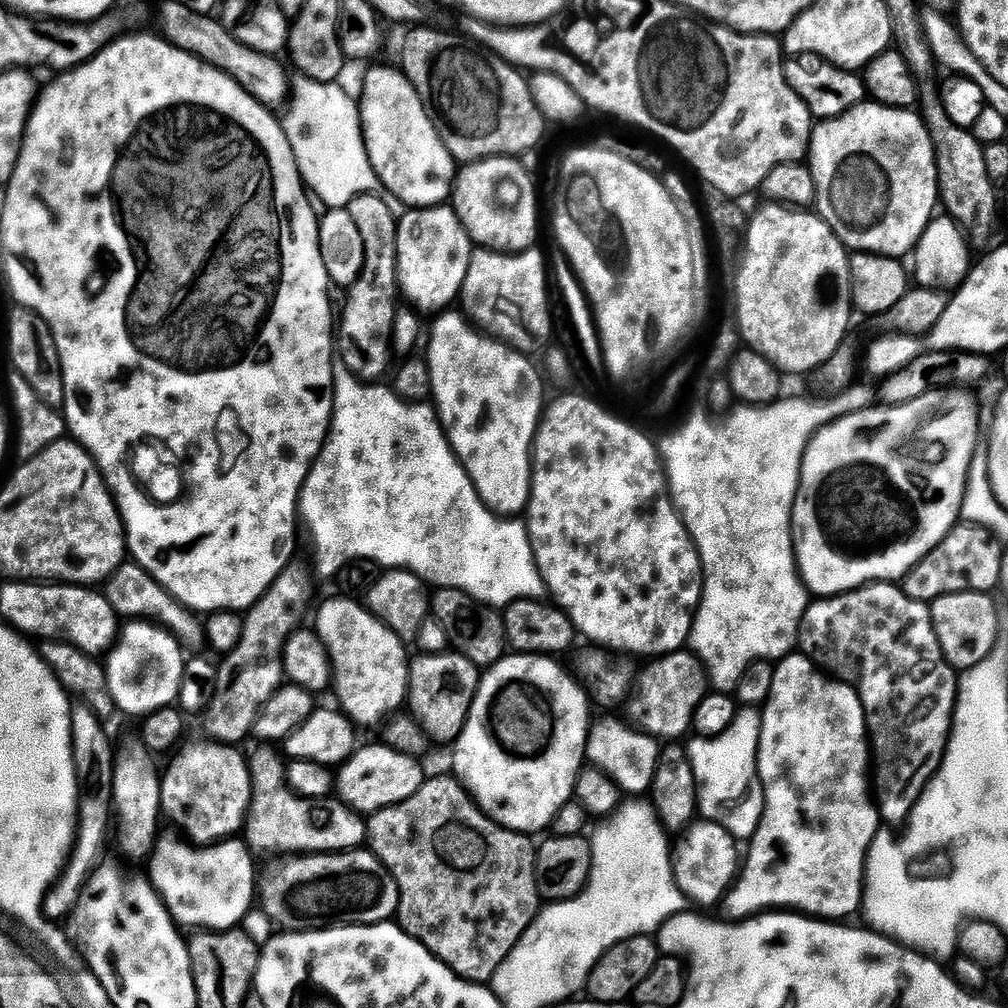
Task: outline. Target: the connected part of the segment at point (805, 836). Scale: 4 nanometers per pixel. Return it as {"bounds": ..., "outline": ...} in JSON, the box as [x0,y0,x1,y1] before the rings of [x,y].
{"bounds":[722,654,882,922],"outline":[[[793,654],[791,656],[785,656],[783,660],[779,661],[774,667],[774,686],[770,686],[770,698],[768,703],[763,705],[762,717],[760,719],[760,753],[756,755],[756,768],[760,771],[760,783],[765,785],[764,790],[764,813],[760,819],[760,825],[756,828],[756,833],[753,834],[750,843],[746,848],[746,859],[743,861],[742,867],[738,872],[738,879],[733,883],[732,887],[729,888],[727,896],[722,901],[722,909],[729,921],[739,922],[755,917],[757,914],[763,913],[765,910],[795,910],[800,914],[807,914],[812,918],[823,918],[828,922],[840,922],[845,918],[844,916],[852,916],[861,911],[862,901],[864,898],[864,870],[868,862],[868,851],[870,846],[874,842],[877,832],[881,831],[882,821],[880,818],[879,807],[874,803],[873,793],[870,791],[870,741],[868,739],[868,725],[864,722],[864,707],[860,701],[860,695],[856,693],[855,687],[850,684],[842,684],[835,678],[829,678],[817,665],[813,664],[810,656],[803,654]]]}

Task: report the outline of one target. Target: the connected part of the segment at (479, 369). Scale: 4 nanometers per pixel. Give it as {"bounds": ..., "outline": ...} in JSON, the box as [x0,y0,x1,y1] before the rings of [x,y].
{"bounds":[426,311,546,518],"outline":[[[445,311],[433,319],[436,320],[432,324],[436,340],[429,342],[426,353],[428,369],[432,372],[431,399],[440,425],[448,433],[448,444],[467,470],[482,503],[501,518],[516,518],[527,509],[532,496],[532,445],[546,407],[544,388],[525,353],[474,330],[459,311],[452,311]]]}

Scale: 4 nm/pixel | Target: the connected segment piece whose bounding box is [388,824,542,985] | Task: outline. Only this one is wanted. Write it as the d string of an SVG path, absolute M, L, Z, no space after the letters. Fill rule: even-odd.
M495 824L492 828L486 828L486 838L488 838L488 854L480 856L480 864L470 862L470 874L466 876L466 884L462 886L440 886L444 878L440 862L434 862L434 858L426 854L416 854L410 856L410 864L404 862L400 868L388 868L388 872L398 882L400 891L400 905L396 911L398 923L404 931L409 932L413 938L427 946L448 967L454 970L463 980L470 980L474 984L487 985L492 976L506 962L510 950L518 946L522 934L535 922L540 915L542 901L538 882L536 881L536 849L537 845L532 844L533 837L523 832L515 832L509 828L503 828L500 824Z

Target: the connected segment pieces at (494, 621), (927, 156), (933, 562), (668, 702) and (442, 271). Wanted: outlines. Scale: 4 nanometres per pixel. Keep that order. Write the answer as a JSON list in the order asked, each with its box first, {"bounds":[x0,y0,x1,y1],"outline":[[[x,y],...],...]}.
[{"bounds":[430,588,506,670],"outline":[[[436,588],[430,600],[430,612],[448,636],[448,643],[461,656],[470,658],[481,670],[499,665],[506,655],[504,617],[497,609],[467,596],[457,588]]]},{"bounds":[806,102,940,258],"outline":[[[865,102],[846,114],[819,121],[813,127],[806,157],[816,187],[814,211],[832,227],[845,248],[873,252],[875,256],[904,258],[919,244],[934,218],[932,211],[938,208],[940,183],[936,153],[924,120],[916,110]]]},{"bounds":[902,523,1006,602],"outline":[[[961,523],[904,577],[902,581],[904,593],[910,598],[925,602],[959,592],[991,593],[992,587],[996,588],[1000,583],[1002,562],[1006,559],[1006,552],[1000,547],[1001,541],[987,529],[971,523]]]},{"bounds":[627,650,710,741],"outline":[[[688,650],[672,652],[668,656],[661,656],[649,664],[652,665],[650,665],[645,672],[643,669],[643,671],[639,673],[638,683],[634,688],[634,695],[627,705],[627,708],[629,707],[629,717],[627,716],[627,719],[631,721],[635,727],[639,728],[641,732],[646,732],[648,735],[656,737],[657,741],[679,741],[681,738],[689,735],[692,719],[694,718],[694,710],[698,710],[702,698],[708,695],[710,691],[710,681],[706,675],[706,669],[704,665],[701,664],[700,659]]]},{"bounds":[396,206,474,314],"outline":[[[451,206],[434,208],[412,208],[399,217],[396,225],[396,283],[399,291],[409,300],[417,313],[432,312],[440,314],[449,307],[451,300],[459,297],[462,286],[466,282],[466,274],[470,270],[474,245],[468,232],[462,226],[456,209]]]}]

